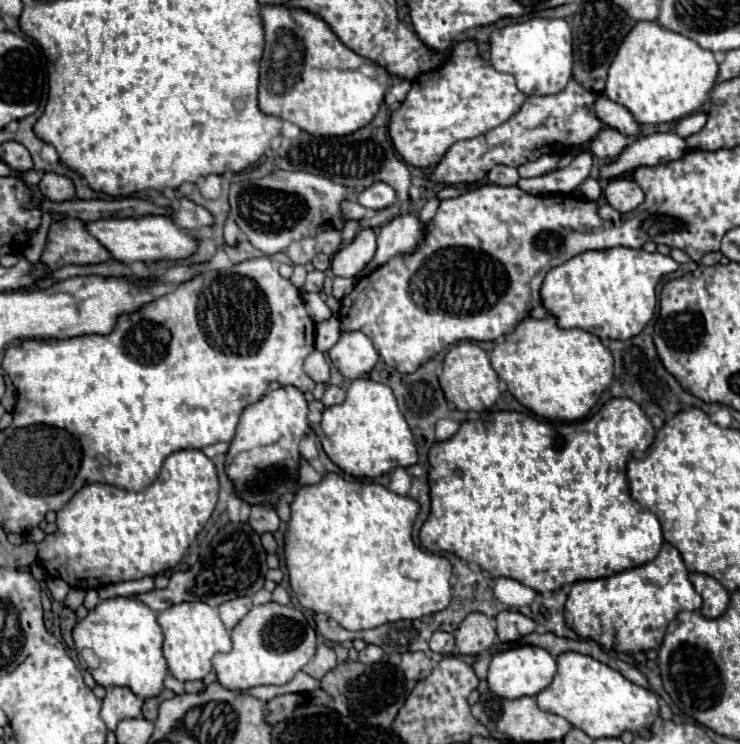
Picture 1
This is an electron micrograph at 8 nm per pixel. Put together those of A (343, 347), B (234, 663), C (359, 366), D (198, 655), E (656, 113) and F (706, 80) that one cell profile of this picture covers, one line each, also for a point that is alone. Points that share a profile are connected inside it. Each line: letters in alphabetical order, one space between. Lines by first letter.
A C
B
D
E F

